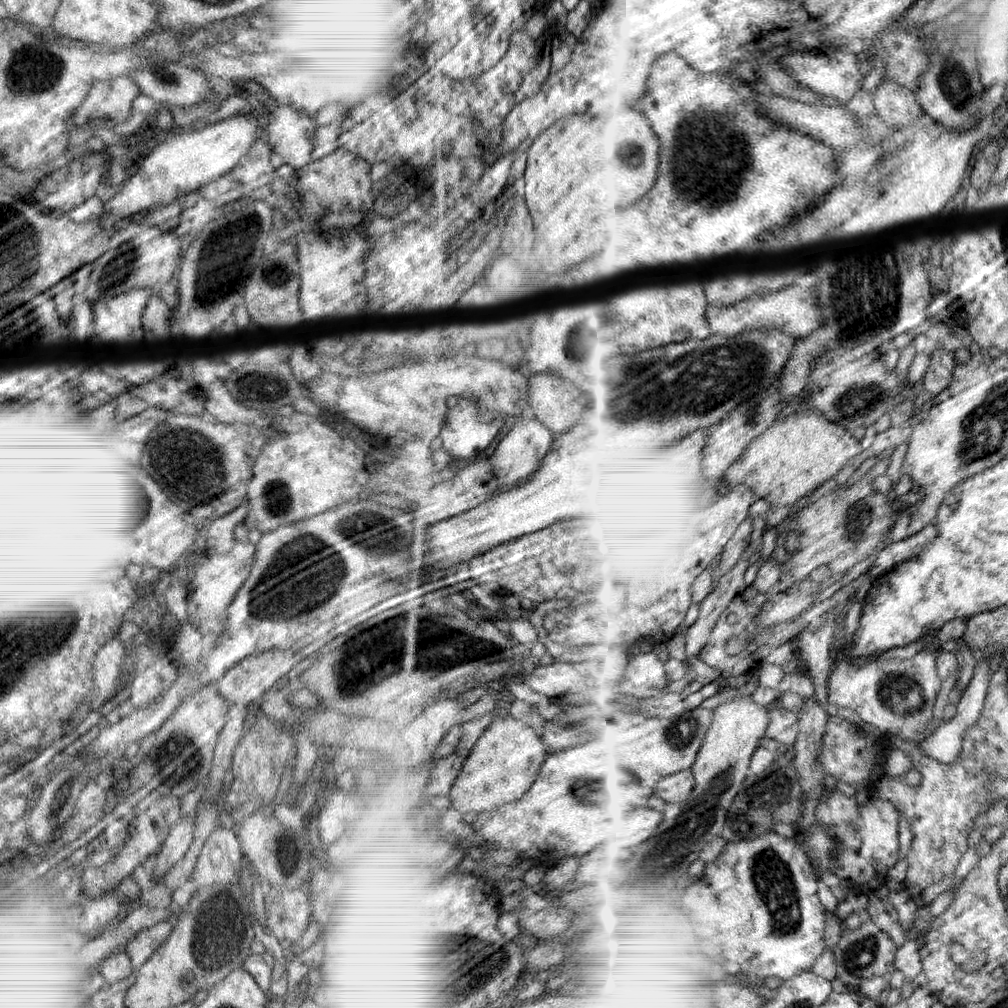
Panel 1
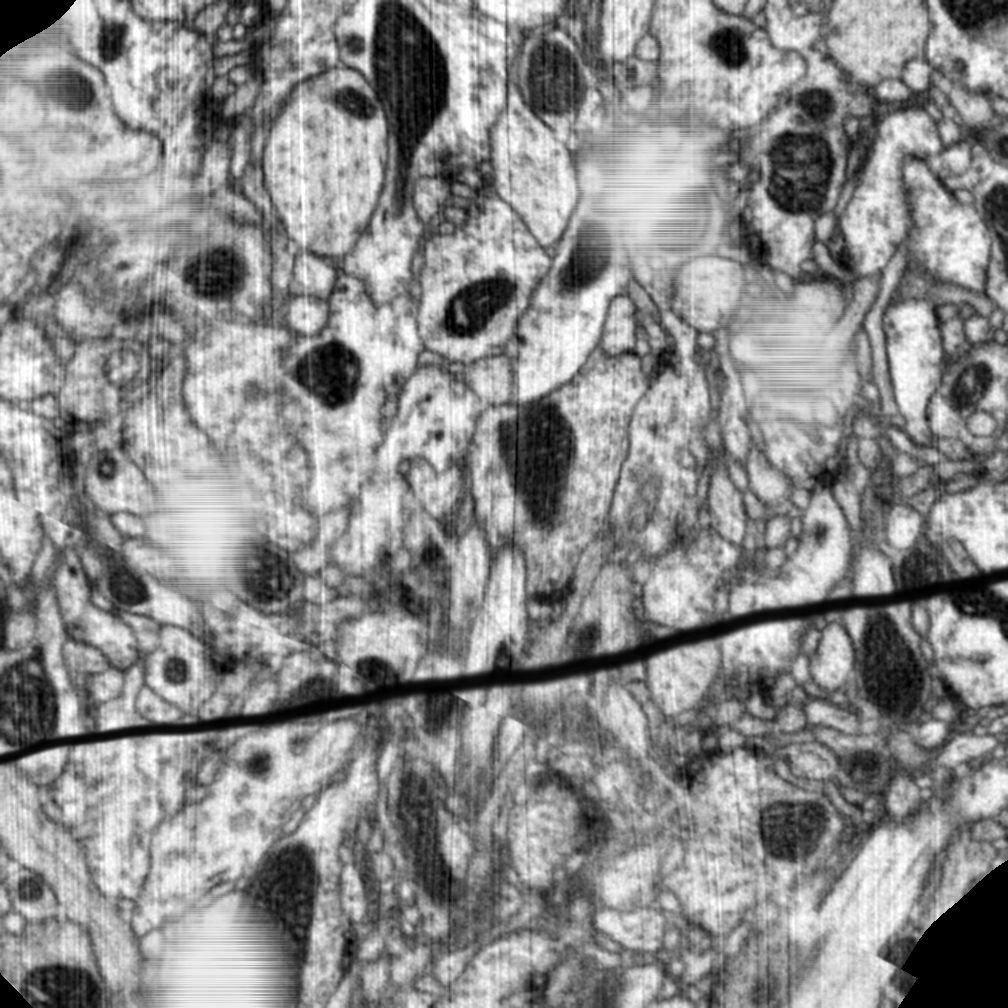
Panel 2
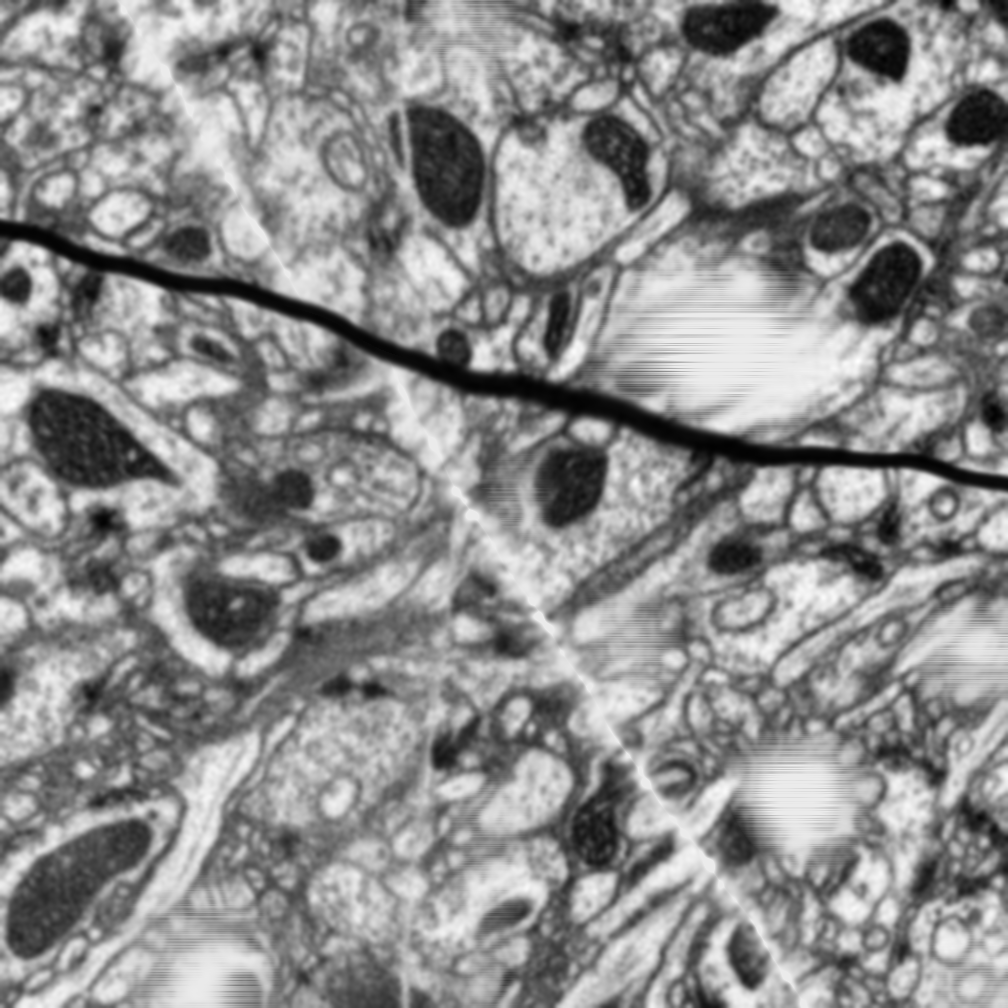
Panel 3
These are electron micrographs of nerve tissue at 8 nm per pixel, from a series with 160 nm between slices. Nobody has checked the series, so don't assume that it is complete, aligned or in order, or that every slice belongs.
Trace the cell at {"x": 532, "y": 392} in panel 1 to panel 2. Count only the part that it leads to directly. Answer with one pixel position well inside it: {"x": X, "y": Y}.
{"x": 493, "y": 379}

